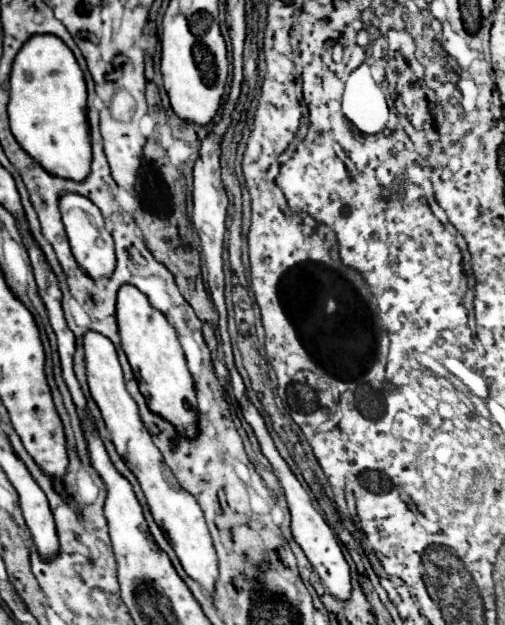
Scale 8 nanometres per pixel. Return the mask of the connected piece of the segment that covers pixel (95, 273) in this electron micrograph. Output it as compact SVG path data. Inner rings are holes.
M64 193L64 195L60 195L58 207L60 207L62 223L66 227L66 233L68 233L68 239L70 239L70 247L72 247L72 253L74 253L78 265L92 279L110 277L112 269L116 267L114 241L112 241L112 235L104 229L104 217L102 217L100 209L88 197L84 197L80 193Z

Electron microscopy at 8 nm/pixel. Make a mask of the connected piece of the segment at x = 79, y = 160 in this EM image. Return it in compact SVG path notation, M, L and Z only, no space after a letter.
M50 33L32 35L18 51L10 73L10 129L20 147L48 173L82 181L92 163L86 119L86 83L68 45Z

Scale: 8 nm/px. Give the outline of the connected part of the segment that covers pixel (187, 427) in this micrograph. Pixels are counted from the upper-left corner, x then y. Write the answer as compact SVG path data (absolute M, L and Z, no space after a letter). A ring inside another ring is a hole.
M128 283L118 289L116 319L118 319L122 349L132 365L134 377L140 385L140 391L144 393L148 401L148 407L154 413L160 413L164 419L172 421L178 435L194 437L198 433L194 381L186 367L184 351L180 347L174 327L168 323L168 319L158 309L150 305L148 297L138 287L128 285ZM184 403L190 403L190 407L186 407Z

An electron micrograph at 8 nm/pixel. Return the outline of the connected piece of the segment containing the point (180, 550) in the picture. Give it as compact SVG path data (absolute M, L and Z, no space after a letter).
M86 331L84 333L84 355L86 355L86 377L88 377L90 395L102 411L102 417L104 417L106 429L110 431L112 443L116 445L120 457L126 461L130 471L140 481L140 487L146 495L154 521L166 531L166 537L168 537L172 549L176 551L184 571L194 581L198 581L208 593L212 593L214 585L216 585L216 577L218 577L218 559L216 559L216 551L214 551L212 537L206 527L202 509L186 489L182 489L178 483L174 483L176 481L174 473L168 469L168 465L162 459L162 453L152 443L152 437L138 415L138 405L126 391L124 373L118 363L118 355L116 355L112 341L98 331Z

